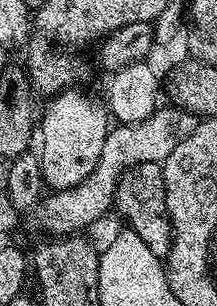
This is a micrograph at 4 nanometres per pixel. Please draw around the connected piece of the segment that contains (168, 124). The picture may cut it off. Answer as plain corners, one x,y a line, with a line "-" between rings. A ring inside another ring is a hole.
170,104
165,108
159,108
154,114
145,118
143,122
128,122
118,124
107,133
104,140
104,152
100,152
100,160
96,168
78,186
71,190
59,190
51,193
41,203
42,215
38,218
38,226
46,233
46,236
65,236
85,231
85,226
98,222
106,213
111,213
114,204
114,193
118,187
118,181
126,171
133,166
139,166
145,162
165,162
166,157
184,140
192,136
194,129
198,127
200,119
192,112
181,110
180,107

